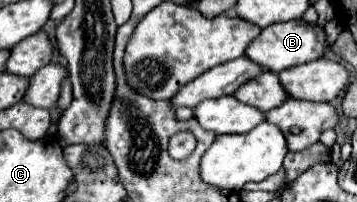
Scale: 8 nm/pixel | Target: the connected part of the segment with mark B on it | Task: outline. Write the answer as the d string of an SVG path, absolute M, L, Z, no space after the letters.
M287 20L287 22L271 24L271 28L263 28L261 34L247 46L245 56L261 66L267 66L271 72L281 72L291 66L321 58L325 54L325 42L327 42L327 34L323 26L309 24L305 20Z

